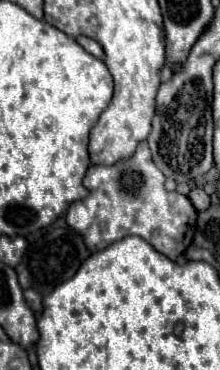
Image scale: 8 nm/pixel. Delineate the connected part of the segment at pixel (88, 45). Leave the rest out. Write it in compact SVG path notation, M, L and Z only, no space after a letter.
M77 36L75 38L89 54L93 54L93 56L97 56L97 58L103 58L103 50L101 50L101 46L95 42L95 40L91 40L91 38L87 38L87 36Z

